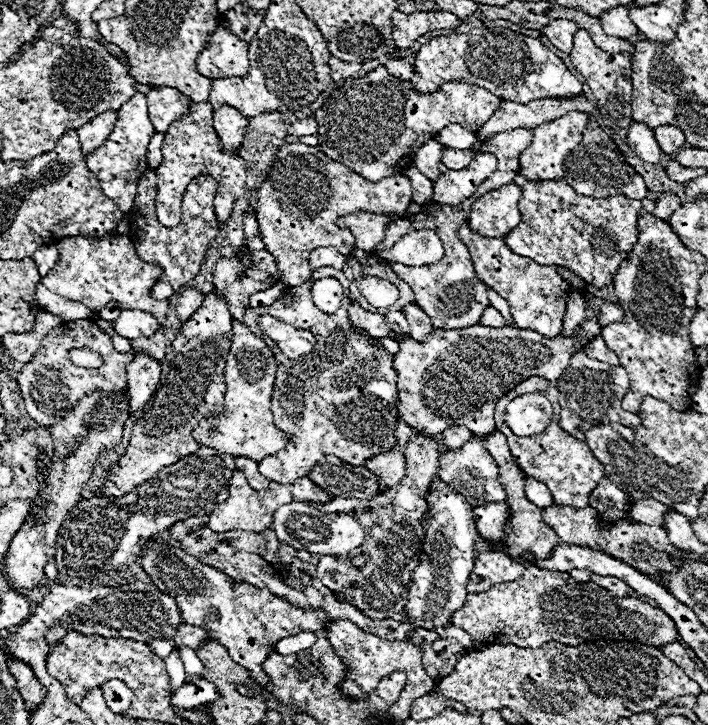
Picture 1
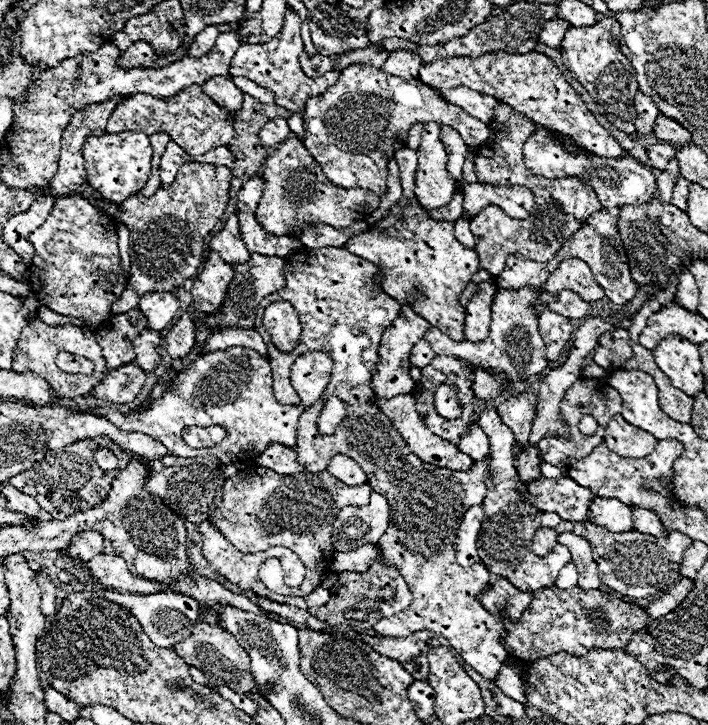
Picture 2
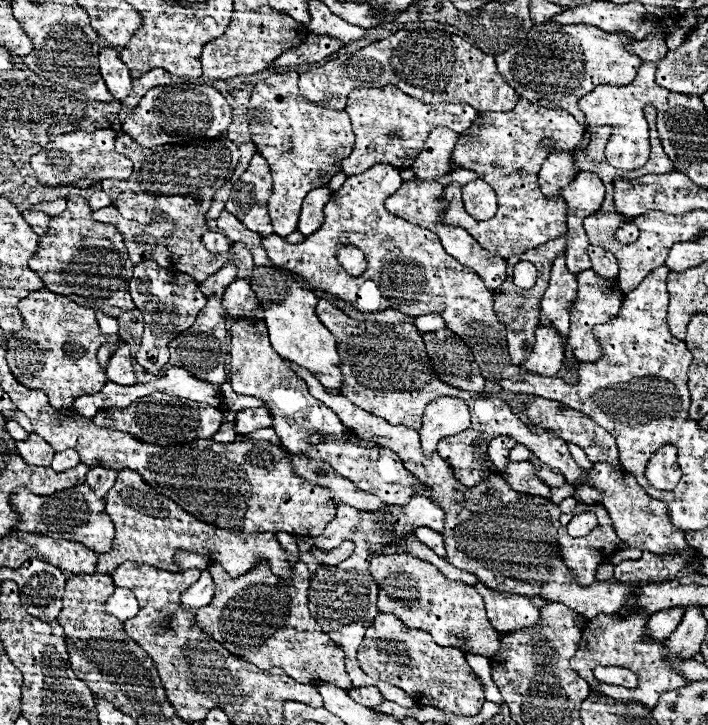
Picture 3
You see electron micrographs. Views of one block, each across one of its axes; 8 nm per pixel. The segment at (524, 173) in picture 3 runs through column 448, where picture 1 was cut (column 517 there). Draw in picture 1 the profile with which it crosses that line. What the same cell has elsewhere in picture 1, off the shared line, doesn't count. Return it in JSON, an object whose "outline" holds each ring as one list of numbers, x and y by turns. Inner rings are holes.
{"outline":[[508,184,500,190,492,190,478,198,468,216,468,226,478,236,506,236,520,222,518,200,522,188,518,184]]}

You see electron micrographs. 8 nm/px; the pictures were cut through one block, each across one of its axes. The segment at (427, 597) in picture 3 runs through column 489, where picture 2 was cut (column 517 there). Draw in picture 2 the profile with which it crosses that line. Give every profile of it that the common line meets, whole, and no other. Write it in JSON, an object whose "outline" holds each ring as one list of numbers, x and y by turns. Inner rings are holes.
{"outline":[[572,586,568,590,540,588,534,592,530,606,522,612,520,620,510,620,506,614,496,612,498,620,502,620,506,636,500,640,512,656,520,660,536,660,544,656,552,656,556,652,568,652,574,656,582,656,592,648,604,650,626,650,626,644,632,640,634,632,646,628,650,618,644,608,614,598,602,590,582,590]]}

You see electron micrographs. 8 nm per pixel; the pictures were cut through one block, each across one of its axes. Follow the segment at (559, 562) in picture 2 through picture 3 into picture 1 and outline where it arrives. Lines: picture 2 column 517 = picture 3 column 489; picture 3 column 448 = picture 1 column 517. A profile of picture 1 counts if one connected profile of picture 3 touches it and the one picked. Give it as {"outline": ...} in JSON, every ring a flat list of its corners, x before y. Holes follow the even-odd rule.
{"outline":[[500,430,492,432,492,436,484,436,484,448,490,452,490,456,494,456,494,462,498,464,500,480,502,480,502,486,506,488,506,504,510,508,510,522,504,526,506,528,506,536,502,538,502,542,506,546,504,546,502,552,506,552,512,560,518,560,522,564,526,562,526,560,522,560,522,552,532,554,536,560,548,558,550,552,554,550,554,546,558,544,558,536,552,532,552,528,548,528,542,522,542,510,538,506,534,506,526,498,526,494,524,494,524,474,518,468,518,464,514,462,514,456,510,454,506,436]]}

